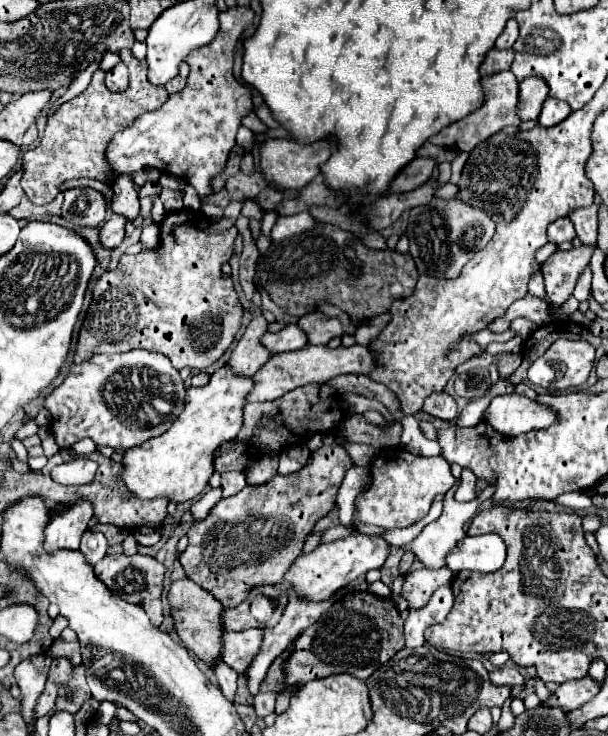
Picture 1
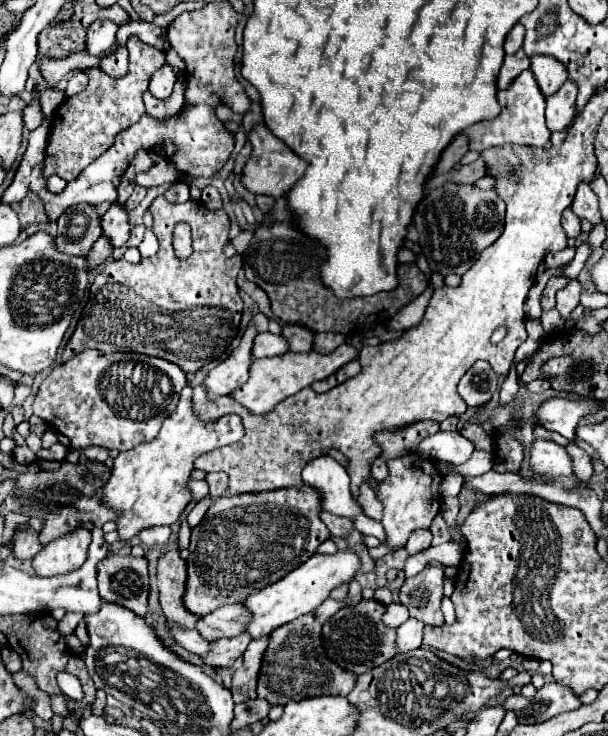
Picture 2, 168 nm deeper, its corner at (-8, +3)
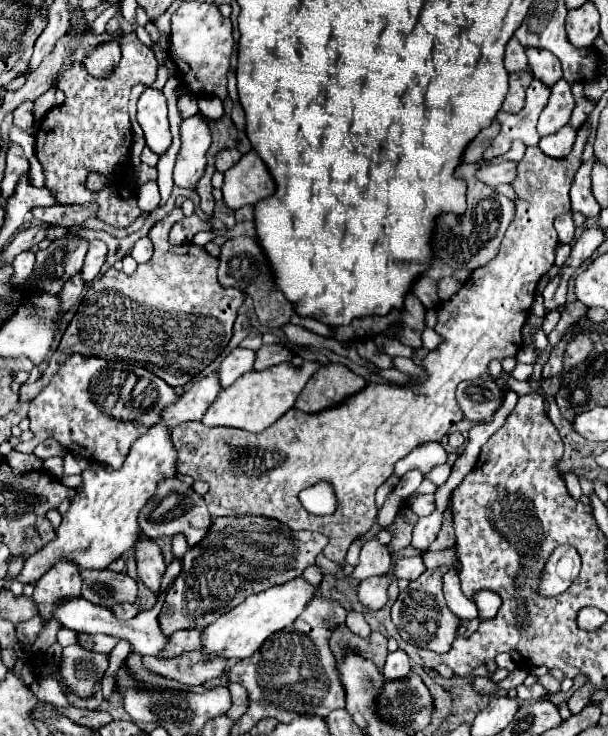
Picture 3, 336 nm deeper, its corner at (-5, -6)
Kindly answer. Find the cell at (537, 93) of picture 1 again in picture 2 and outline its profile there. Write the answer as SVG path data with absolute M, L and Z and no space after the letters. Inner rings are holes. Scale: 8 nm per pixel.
M534 56L534 58L530 58L530 62L532 62L530 70L534 72L544 98L552 96L568 80L566 68L550 56Z

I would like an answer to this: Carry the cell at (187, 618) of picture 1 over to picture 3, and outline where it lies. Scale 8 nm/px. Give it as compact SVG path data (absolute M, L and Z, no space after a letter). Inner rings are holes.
M141 533L135 543L135 561L139 581L143 581L143 585L147 585L153 593L159 593L159 579L165 573L165 563L161 549L145 533Z

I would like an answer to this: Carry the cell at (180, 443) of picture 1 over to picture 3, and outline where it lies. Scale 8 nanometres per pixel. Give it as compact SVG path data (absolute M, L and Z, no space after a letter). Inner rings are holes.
M157 423L147 433L143 433L135 445L131 445L131 453L127 455L127 461L121 469L115 471L109 465L89 463L81 473L83 483L55 531L55 541L47 543L39 553L25 561L19 581L23 585L39 581L39 577L43 577L43 573L47 573L47 569L51 569L61 559L75 563L79 569L107 569L111 561L121 557L137 543L137 513L153 497L159 479L175 477L175 461L177 451L171 443L169 429Z

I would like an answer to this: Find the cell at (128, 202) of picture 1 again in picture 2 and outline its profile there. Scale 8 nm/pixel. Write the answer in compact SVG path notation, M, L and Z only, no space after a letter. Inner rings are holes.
M112 204L108 208L108 212L102 216L102 230L104 236L110 238L112 246L120 248L128 242L130 238L130 212L126 208L126 204Z

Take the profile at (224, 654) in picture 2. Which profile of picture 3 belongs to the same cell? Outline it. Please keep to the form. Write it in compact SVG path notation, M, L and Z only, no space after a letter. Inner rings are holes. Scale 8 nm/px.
M189 651L175 659L143 657L143 667L155 675L175 679L185 685L203 685L207 679L215 679L225 673L227 659L211 657L209 661L201 659L201 653Z

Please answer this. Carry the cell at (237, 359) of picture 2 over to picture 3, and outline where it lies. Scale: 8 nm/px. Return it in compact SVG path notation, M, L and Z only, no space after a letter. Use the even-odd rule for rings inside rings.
M215 373L193 383L191 389L185 391L179 397L179 401L175 401L175 405L167 405L163 409L159 423L169 425L169 429L173 429L175 425L185 421L199 421L207 411L207 407L215 401L219 391L221 391L221 385Z

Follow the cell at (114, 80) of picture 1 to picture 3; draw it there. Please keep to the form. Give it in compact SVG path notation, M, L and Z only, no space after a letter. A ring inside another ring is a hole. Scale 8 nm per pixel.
M109 41L109 43L97 45L91 53L87 53L83 59L83 65L93 77L109 77L115 65L119 63L119 59L121 59L119 43Z

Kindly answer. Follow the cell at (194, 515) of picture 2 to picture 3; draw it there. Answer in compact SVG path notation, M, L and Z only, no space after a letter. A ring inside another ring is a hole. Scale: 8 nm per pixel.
M175 535L175 537L171 539L171 553L173 553L173 557L175 557L175 559L183 559L185 551L187 551L187 541L185 541L185 537L183 537L183 535Z

